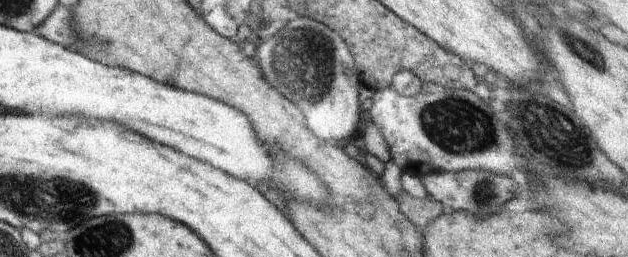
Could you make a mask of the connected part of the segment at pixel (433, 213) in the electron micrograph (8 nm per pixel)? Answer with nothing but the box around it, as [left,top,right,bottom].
[395,192,444,231]

